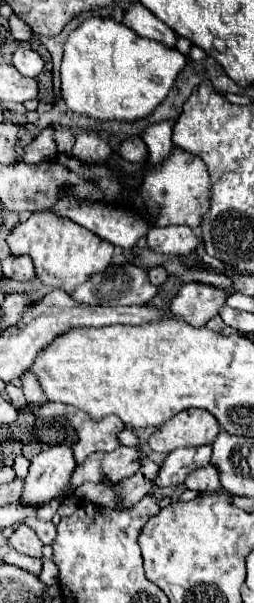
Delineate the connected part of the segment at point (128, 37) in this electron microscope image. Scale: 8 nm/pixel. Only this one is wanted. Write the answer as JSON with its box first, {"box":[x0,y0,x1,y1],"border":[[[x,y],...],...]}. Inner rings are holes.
{"box":[62,17,186,121],"border":[[[90,17],[64,43],[62,99],[70,111],[98,121],[138,121],[166,99],[184,65],[186,57],[180,51],[144,39],[114,19]]]}

